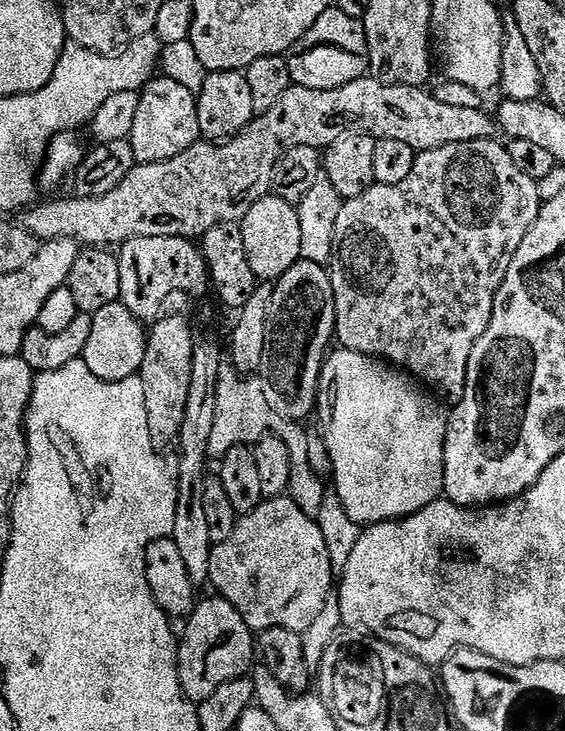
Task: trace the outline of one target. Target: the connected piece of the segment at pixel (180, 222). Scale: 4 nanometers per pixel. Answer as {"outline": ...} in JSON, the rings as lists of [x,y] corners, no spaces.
{"outline":[[[365,78],[341,88],[310,90],[290,87],[269,112],[259,113],[252,123],[232,139],[198,142],[190,146],[190,150],[178,154],[178,158],[170,158],[161,164],[137,164],[134,170],[130,170],[130,174],[126,174],[126,178],[122,178],[122,182],[118,182],[118,186],[114,186],[114,190],[110,190],[110,194],[102,194],[102,198],[71,198],[52,200],[49,204],[37,203],[23,213],[22,227],[41,242],[75,242],[80,246],[119,246],[134,236],[202,238],[206,230],[214,226],[243,221],[250,206],[269,195],[276,163],[288,149],[306,146],[313,150],[323,150],[350,132],[359,132],[361,136],[370,136],[375,141],[403,142],[404,84],[383,84],[381,80]]]}

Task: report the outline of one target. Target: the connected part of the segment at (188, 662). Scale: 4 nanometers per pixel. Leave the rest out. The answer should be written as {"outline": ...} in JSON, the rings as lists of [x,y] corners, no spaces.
{"outline":[[[223,598],[215,599],[216,600],[201,599],[199,603],[197,603],[196,607],[192,610],[192,615],[187,617],[185,624],[188,625],[185,626],[184,636],[182,632],[182,639],[178,644],[178,651],[180,653],[180,685],[182,686],[182,690],[184,691],[185,696],[187,696],[188,699],[193,702],[199,702],[201,700],[205,700],[206,698],[210,698],[210,694],[214,694],[214,690],[218,690],[218,686],[222,686],[226,682],[241,679],[241,677],[243,677],[245,673],[249,671],[250,665],[253,663],[253,661],[251,662],[252,652],[254,656],[254,633],[252,629],[246,626],[246,622],[242,618],[242,614],[238,614],[238,610],[228,600]]]}

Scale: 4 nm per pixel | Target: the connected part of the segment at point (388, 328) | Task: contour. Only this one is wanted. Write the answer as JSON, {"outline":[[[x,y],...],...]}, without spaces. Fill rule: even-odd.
{"outline":[[[493,138],[493,139],[491,139],[491,140],[475,140],[475,141],[474,141],[474,142],[458,142],[458,143],[457,143],[457,144],[451,144],[451,145],[450,145],[450,146],[442,146],[442,147],[441,147],[441,148],[435,148],[435,149],[434,149],[434,150],[430,150],[430,151],[429,151],[429,152],[422,152],[422,153],[419,153],[419,155],[417,155],[417,158],[416,158],[416,161],[415,161],[415,162],[414,162],[414,170],[410,170],[410,174],[409,174],[409,175],[408,175],[408,177],[406,177],[406,182],[398,182],[398,186],[386,186],[386,185],[385,185],[385,184],[382,184],[382,185],[379,185],[379,187],[377,187],[377,188],[376,188],[376,189],[375,189],[375,190],[373,190],[373,191],[370,191],[370,192],[364,192],[364,193],[363,193],[363,194],[361,194],[361,196],[354,196],[354,197],[351,197],[351,198],[348,198],[348,199],[345,199],[345,200],[344,200],[344,201],[343,201],[343,203],[341,203],[341,206],[340,206],[340,213],[339,213],[339,214],[338,214],[338,222],[337,222],[337,223],[336,223],[336,225],[335,225],[335,226],[334,226],[334,246],[333,246],[333,247],[332,247],[332,263],[331,263],[331,265],[330,265],[330,275],[331,275],[331,277],[332,277],[332,289],[333,289],[333,290],[334,290],[334,306],[335,306],[335,307],[336,307],[336,331],[335,331],[335,333],[334,333],[334,336],[335,336],[335,339],[336,339],[336,340],[337,340],[337,341],[339,341],[339,340],[340,340],[340,341],[339,341],[339,343],[340,343],[340,344],[341,344],[341,345],[343,345],[343,347],[346,347],[346,348],[348,348],[348,349],[349,349],[349,350],[351,350],[351,351],[352,351],[352,352],[360,352],[360,353],[361,353],[361,354],[363,354],[363,356],[374,356],[374,357],[376,357],[376,359],[378,359],[378,360],[382,360],[382,361],[385,361],[385,362],[387,362],[387,363],[388,363],[388,364],[389,364],[389,365],[392,365],[392,366],[395,366],[395,367],[396,367],[396,368],[397,368],[397,369],[400,369],[400,370],[403,370],[403,371],[404,371],[404,372],[405,372],[405,373],[407,373],[407,375],[408,375],[408,376],[409,376],[409,377],[412,377],[412,378],[415,378],[415,379],[416,379],[416,380],[417,380],[417,381],[419,381],[419,383],[420,383],[420,384],[421,384],[421,385],[423,385],[423,387],[424,387],[424,388],[425,388],[425,389],[427,389],[427,391],[428,391],[428,392],[429,392],[429,393],[431,393],[431,395],[433,395],[433,396],[435,396],[435,397],[436,397],[436,399],[437,399],[437,400],[439,400],[439,401],[440,401],[440,403],[441,403],[441,405],[444,405],[444,406],[455,406],[455,405],[458,405],[458,404],[460,404],[460,403],[461,403],[461,402],[462,402],[462,398],[463,398],[463,397],[464,397],[464,395],[465,395],[465,394],[466,394],[466,374],[467,374],[467,373],[468,373],[468,363],[469,363],[469,362],[470,362],[470,354],[471,354],[471,353],[472,353],[472,351],[473,351],[473,350],[474,350],[474,346],[475,346],[475,345],[476,345],[476,343],[477,343],[477,342],[478,342],[478,338],[482,338],[482,334],[483,334],[483,333],[484,333],[484,331],[485,331],[485,330],[486,330],[486,326],[487,326],[487,325],[488,325],[488,323],[489,323],[489,322],[490,322],[490,318],[491,318],[491,317],[492,317],[492,311],[493,311],[493,310],[494,310],[494,298],[495,298],[495,297],[496,297],[496,295],[497,295],[497,294],[498,294],[498,290],[499,290],[499,289],[500,289],[500,287],[501,287],[501,286],[502,286],[502,282],[503,282],[503,281],[504,281],[504,279],[505,279],[505,278],[506,278],[506,270],[510,270],[510,262],[511,262],[511,261],[512,261],[512,259],[513,259],[513,258],[514,258],[514,254],[515,254],[515,253],[516,253],[516,251],[517,251],[517,250],[518,250],[518,246],[522,246],[522,238],[526,238],[526,234],[527,234],[527,233],[528,233],[528,231],[529,231],[529,230],[530,230],[530,226],[534,226],[534,222],[535,222],[535,221],[536,221],[536,219],[537,219],[537,218],[538,218],[538,214],[539,214],[539,213],[540,213],[540,205],[541,205],[541,203],[542,203],[542,195],[541,195],[541,196],[540,196],[540,188],[541,188],[541,185],[540,185],[540,184],[539,184],[539,183],[537,183],[537,181],[535,181],[535,180],[531,180],[531,179],[530,179],[530,178],[526,178],[526,174],[522,174],[522,172],[521,172],[521,171],[520,171],[520,170],[518,170],[518,168],[517,168],[517,167],[516,167],[516,166],[514,166],[514,160],[513,160],[513,159],[512,159],[512,158],[510,158],[510,154],[509,154],[509,153],[508,153],[508,149],[507,149],[507,147],[505,147],[505,145],[504,145],[504,144],[503,144],[503,143],[502,143],[502,144],[501,144],[501,145],[500,145],[500,144],[499,144],[499,142],[498,142],[498,141],[499,141],[499,139],[496,139],[496,138]]]}

